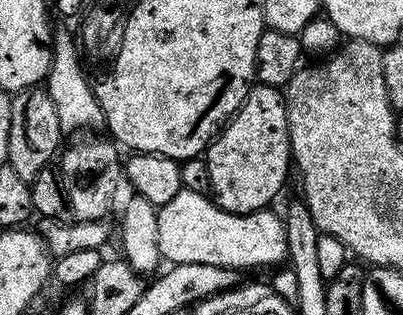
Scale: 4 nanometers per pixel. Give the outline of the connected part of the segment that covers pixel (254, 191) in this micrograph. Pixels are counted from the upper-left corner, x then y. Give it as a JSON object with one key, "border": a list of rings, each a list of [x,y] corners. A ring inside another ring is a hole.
{"border":[[[254,84],[245,101],[225,123],[225,128],[213,138],[204,154],[209,172],[209,188],[212,200],[229,213],[253,213],[272,206],[277,192],[285,185],[285,176],[291,173],[289,151],[289,124],[282,90],[270,85]]]}

